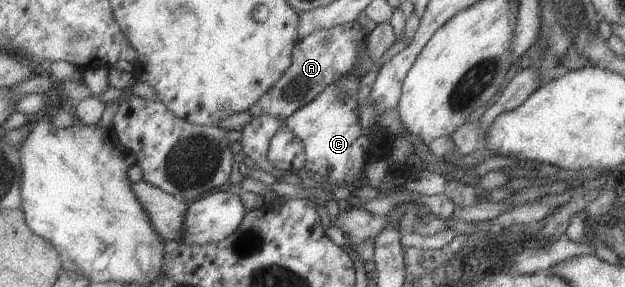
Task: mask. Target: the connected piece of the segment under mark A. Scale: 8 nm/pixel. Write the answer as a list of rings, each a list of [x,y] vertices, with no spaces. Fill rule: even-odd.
[[[348,21],[305,36],[293,46],[290,64],[286,70],[260,95],[257,102],[249,106],[248,112],[252,117],[260,114],[283,119],[310,102],[327,84],[338,81],[341,76],[352,75],[360,78],[352,74],[352,68],[356,58],[356,45],[358,42],[365,45],[366,34],[368,33],[360,30],[356,21]]]

